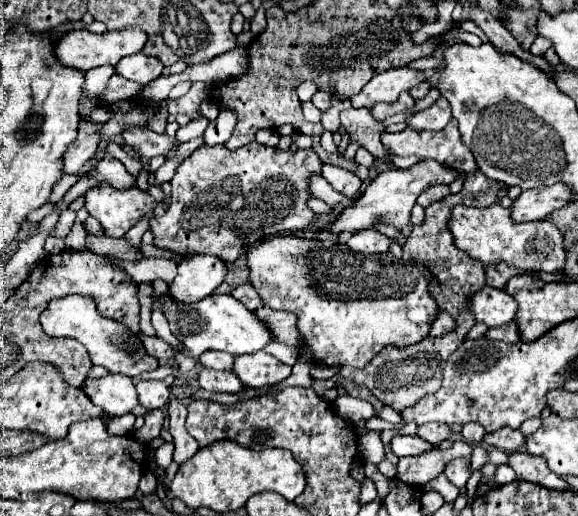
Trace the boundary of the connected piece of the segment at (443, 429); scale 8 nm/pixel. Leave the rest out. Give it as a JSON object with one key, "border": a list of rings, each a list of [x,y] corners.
{"border":[[[426,423],[424,427],[418,427],[418,435],[424,441],[432,443],[434,447],[438,447],[442,441],[446,441],[450,437],[450,433],[452,433],[452,429],[444,423]]]}

